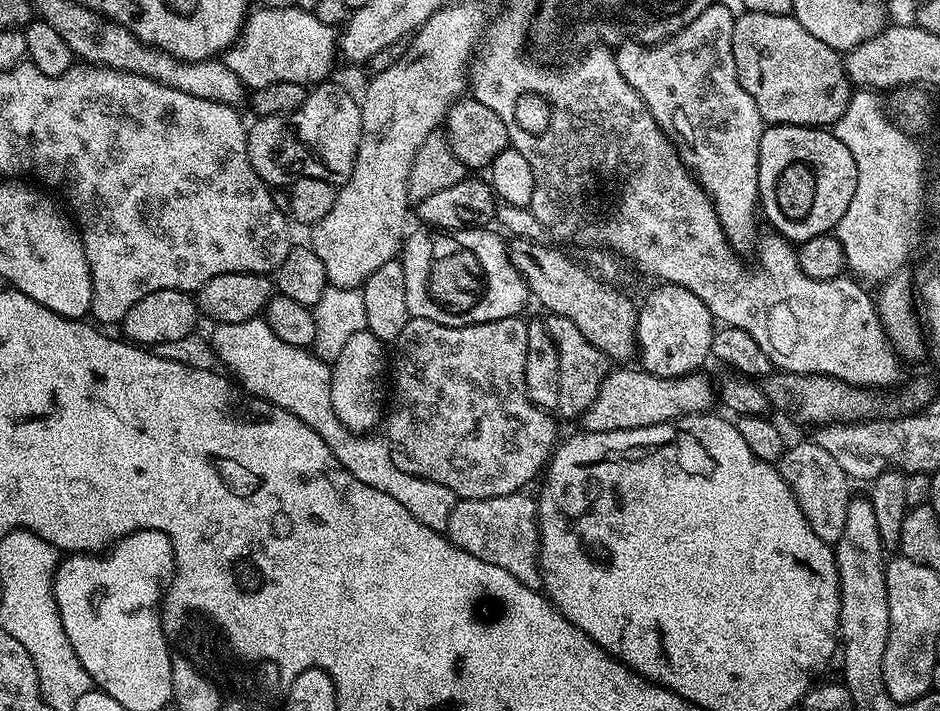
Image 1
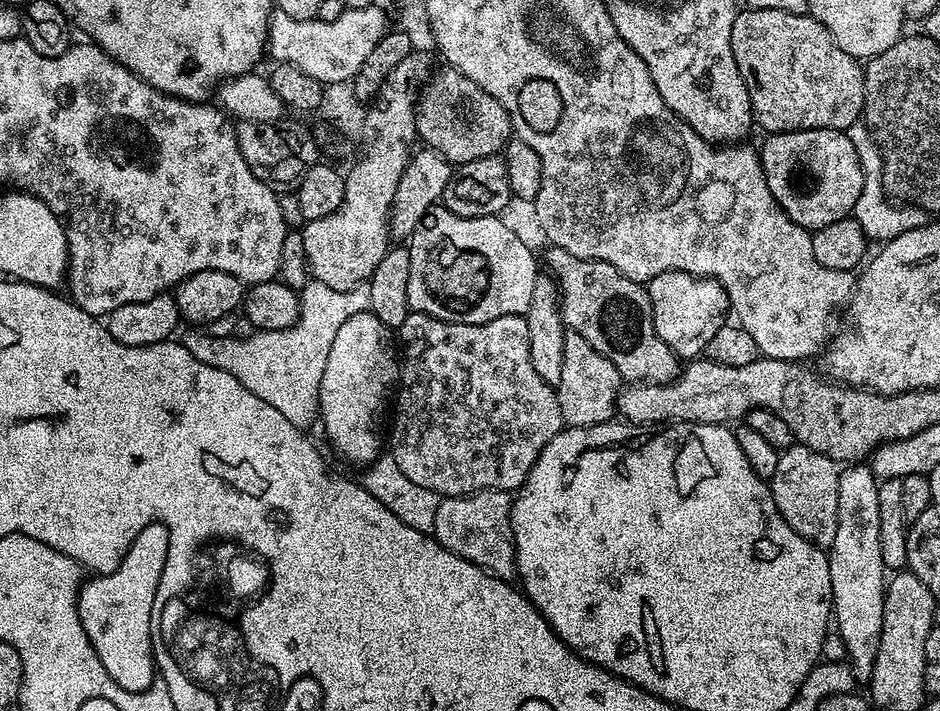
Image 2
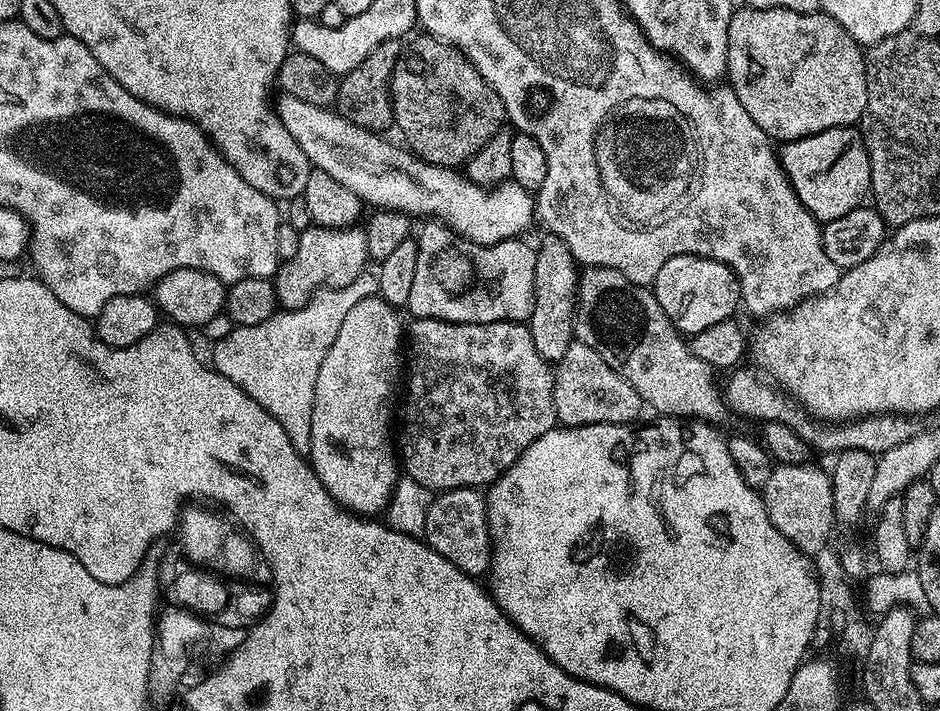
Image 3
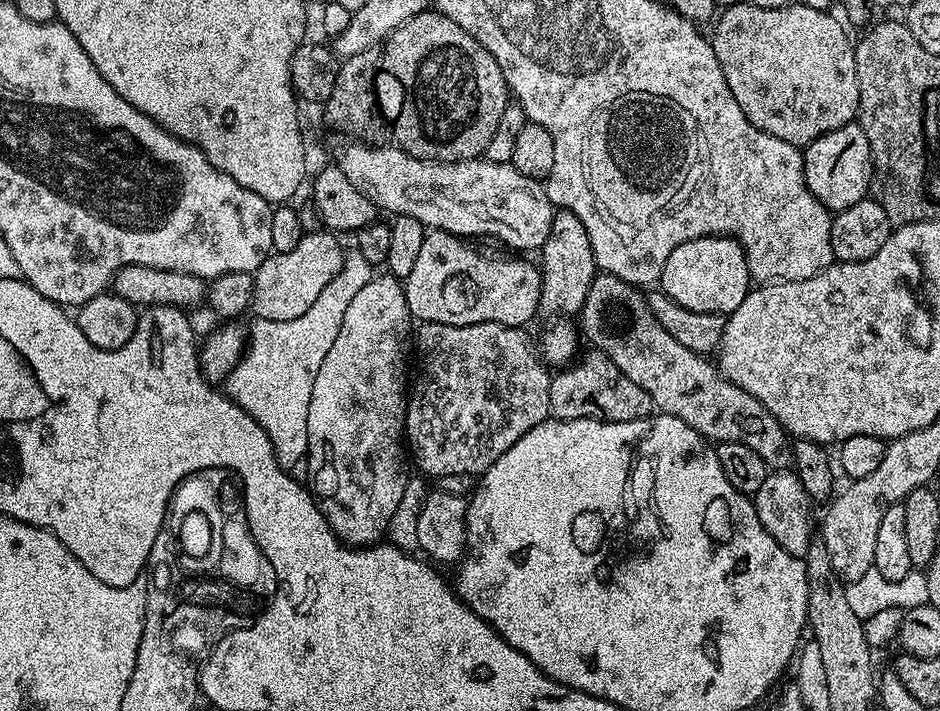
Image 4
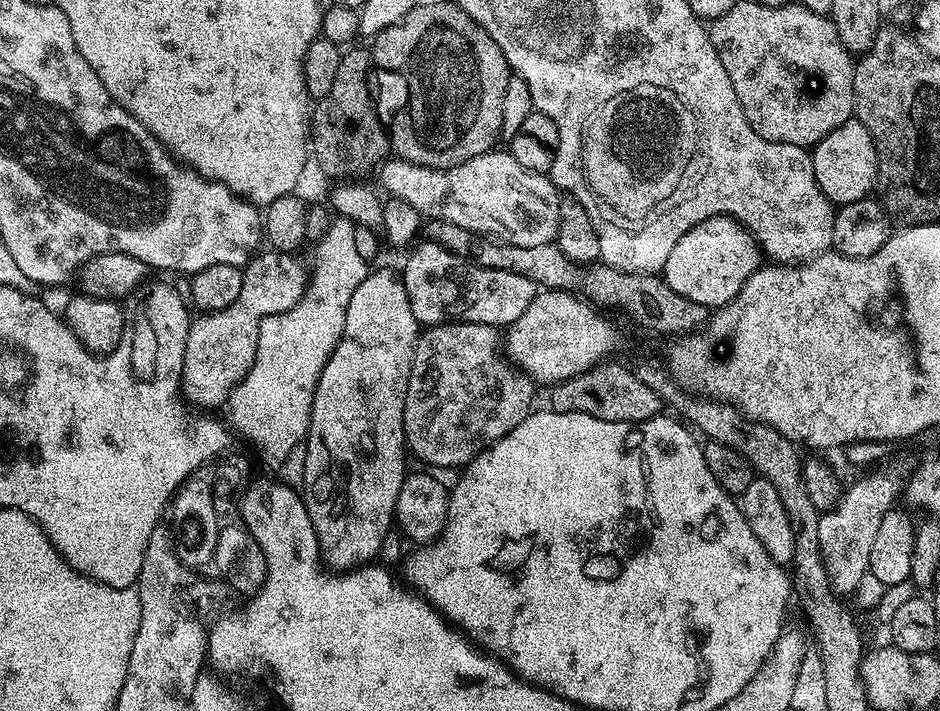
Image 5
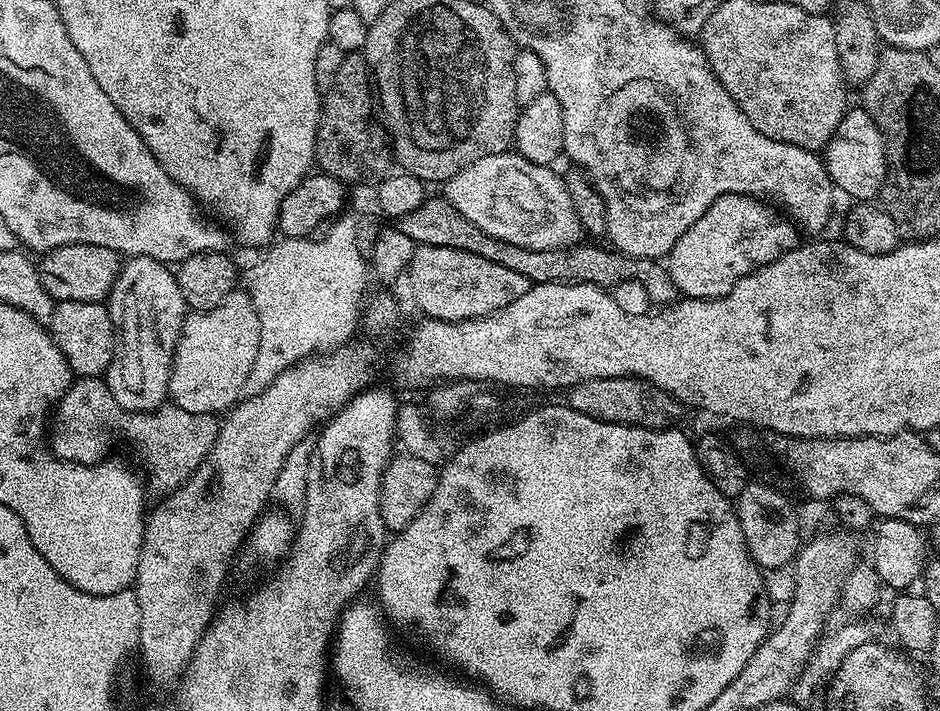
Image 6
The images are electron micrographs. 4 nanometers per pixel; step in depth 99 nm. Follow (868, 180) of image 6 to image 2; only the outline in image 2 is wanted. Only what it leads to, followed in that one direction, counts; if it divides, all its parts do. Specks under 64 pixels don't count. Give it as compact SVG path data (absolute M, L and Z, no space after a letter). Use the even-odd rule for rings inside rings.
M815 128L797 132L774 132L767 139L758 148L766 184L770 186L770 194L774 194L778 206L782 206L784 213L793 222L803 228L815 230L853 215L858 194L862 194L864 175L858 154L854 150L854 142L850 142L847 131L839 128Z

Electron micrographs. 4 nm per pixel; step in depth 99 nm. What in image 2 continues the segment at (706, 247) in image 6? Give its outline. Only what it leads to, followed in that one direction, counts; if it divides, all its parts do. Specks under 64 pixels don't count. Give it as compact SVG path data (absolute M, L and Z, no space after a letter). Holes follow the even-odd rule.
M685 272L658 274L647 281L646 287L652 307L652 325L658 338L662 338L662 342L666 342L666 346L670 346L672 353L678 357L699 357L729 315L728 295L724 287L709 276Z

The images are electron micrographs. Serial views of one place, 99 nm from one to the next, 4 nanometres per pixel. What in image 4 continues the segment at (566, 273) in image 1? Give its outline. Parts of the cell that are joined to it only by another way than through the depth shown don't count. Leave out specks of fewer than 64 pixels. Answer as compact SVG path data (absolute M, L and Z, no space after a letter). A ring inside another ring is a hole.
M596 275L586 294L586 302L580 307L578 328L583 339L585 336L595 351L605 352L610 362L614 362L614 366L618 366L618 370L622 370L622 374L626 374L626 378L634 382L634 386L642 386L642 390L650 394L653 409L659 410L665 416L682 418L686 426L693 428L699 436L703 436L709 442L742 442L742 446L754 450L754 454L758 454L762 462L768 464L769 469L788 470L793 467L793 441L778 422L778 418L774 418L774 414L770 414L770 410L766 410L766 406L762 406L758 398L746 394L746 390L734 386L734 382L727 380L719 367L713 361L712 364L708 361L711 359L705 358L699 352L686 350L686 346L682 346L678 338L672 337L662 327L662 322L654 318L647 295L637 285L628 284L617 276Z

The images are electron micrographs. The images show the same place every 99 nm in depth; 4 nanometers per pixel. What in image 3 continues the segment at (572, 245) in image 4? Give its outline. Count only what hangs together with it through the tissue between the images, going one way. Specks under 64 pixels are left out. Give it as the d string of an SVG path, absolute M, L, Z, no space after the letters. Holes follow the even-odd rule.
M551 234L545 235L540 248L535 249L534 262L534 306L526 323L534 338L534 347L542 358L549 362L558 362L566 350L570 350L574 339L576 323L576 287L580 281L581 269L574 254L570 254L570 246L562 242L562 238Z

